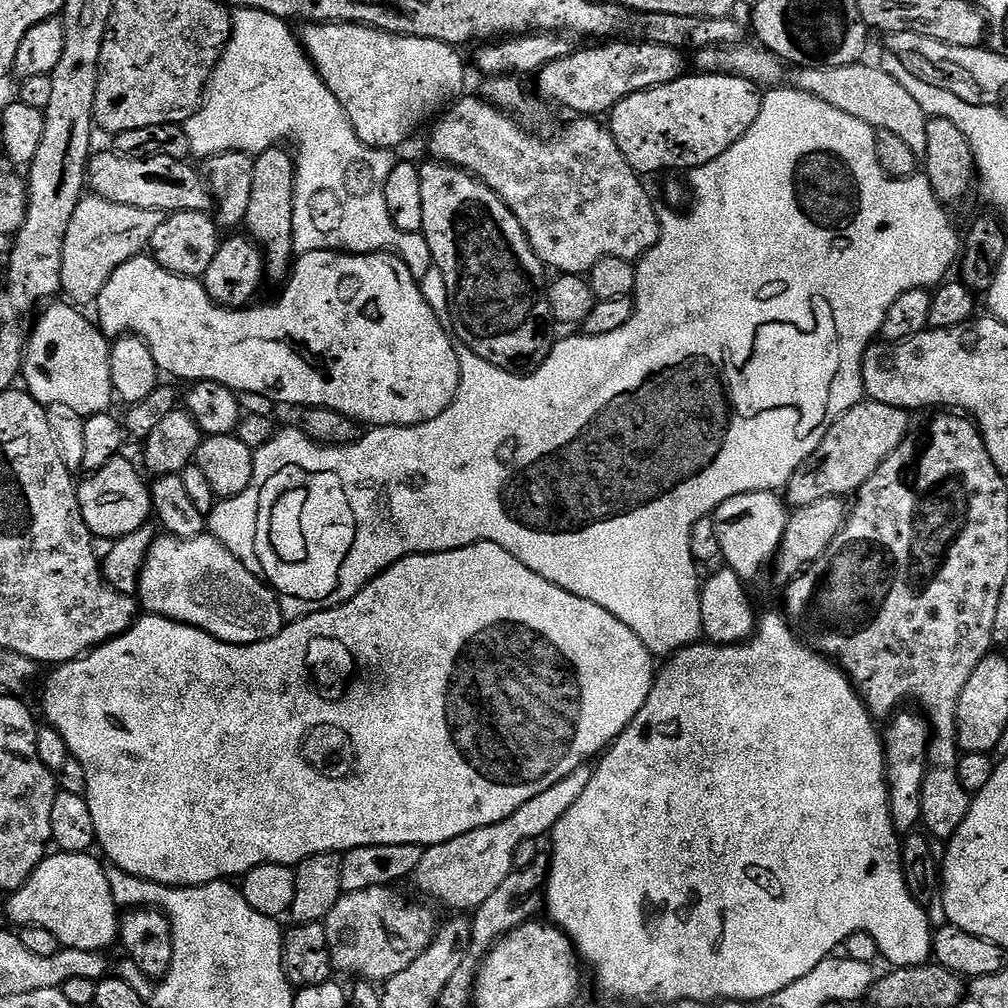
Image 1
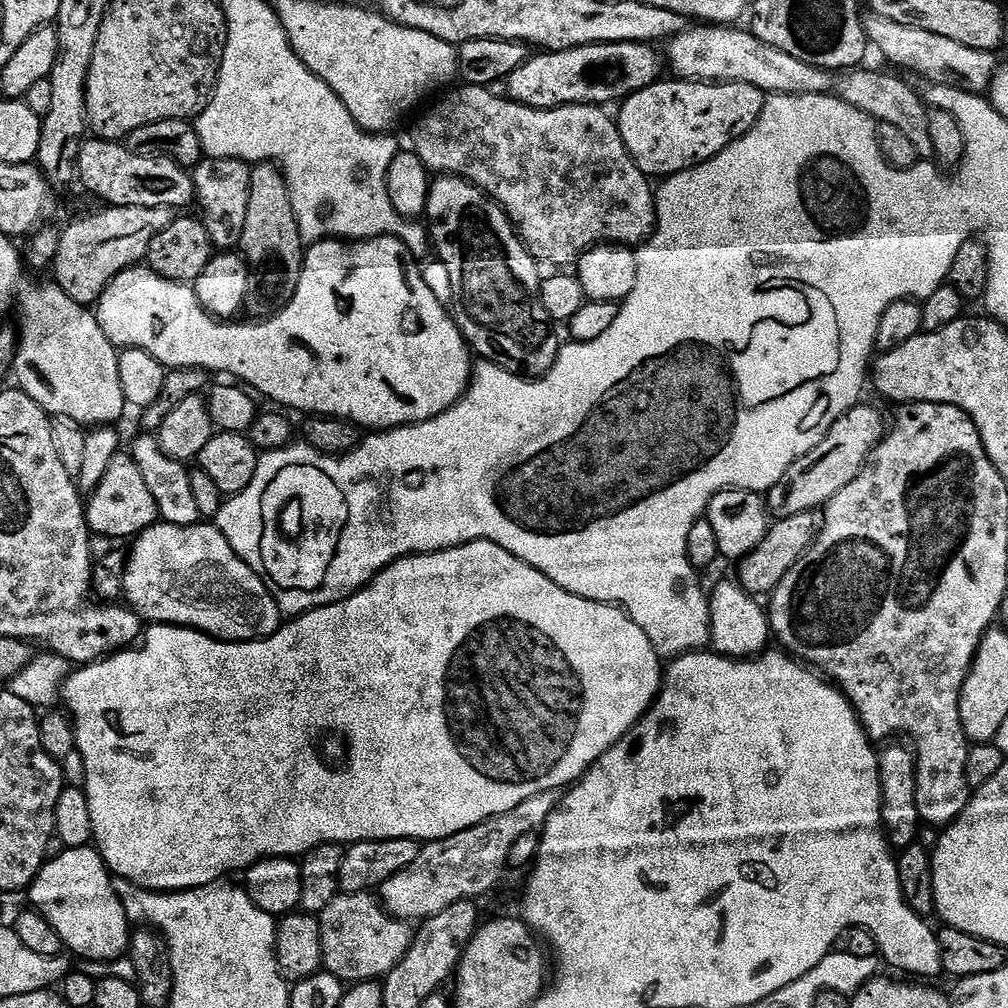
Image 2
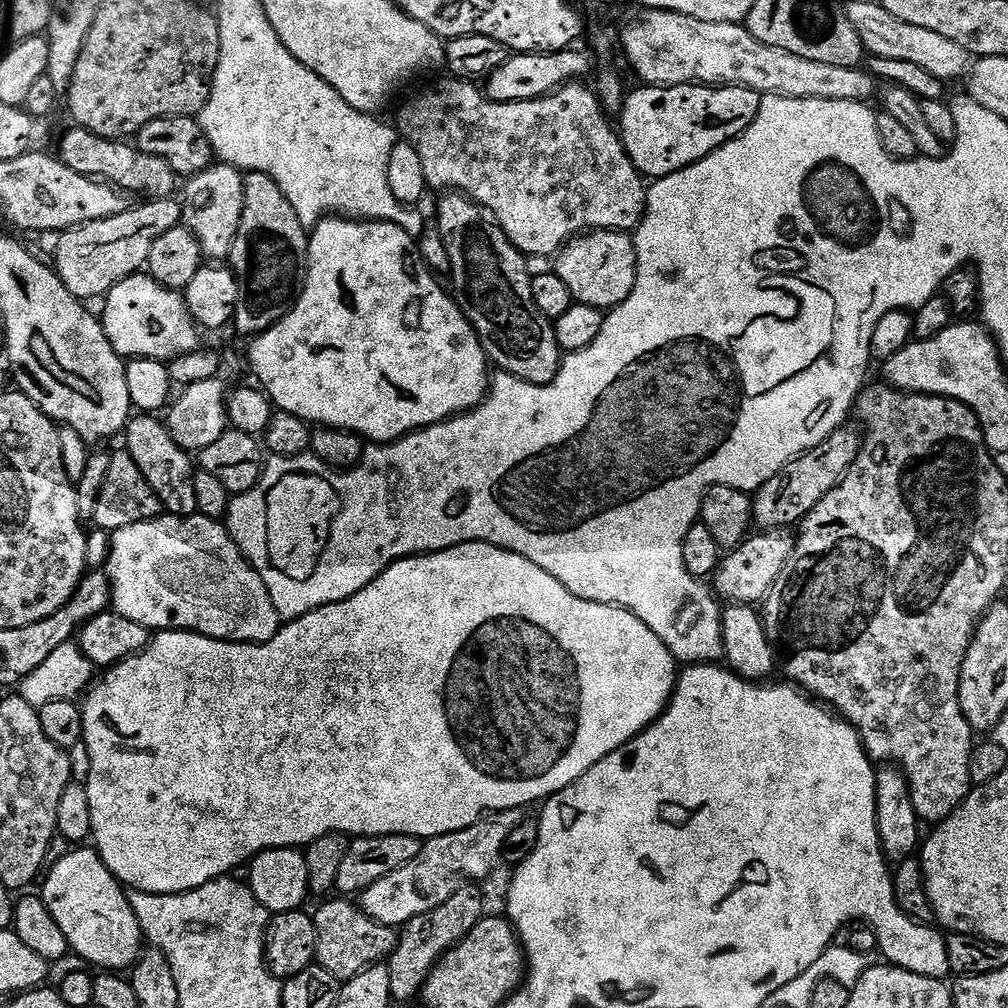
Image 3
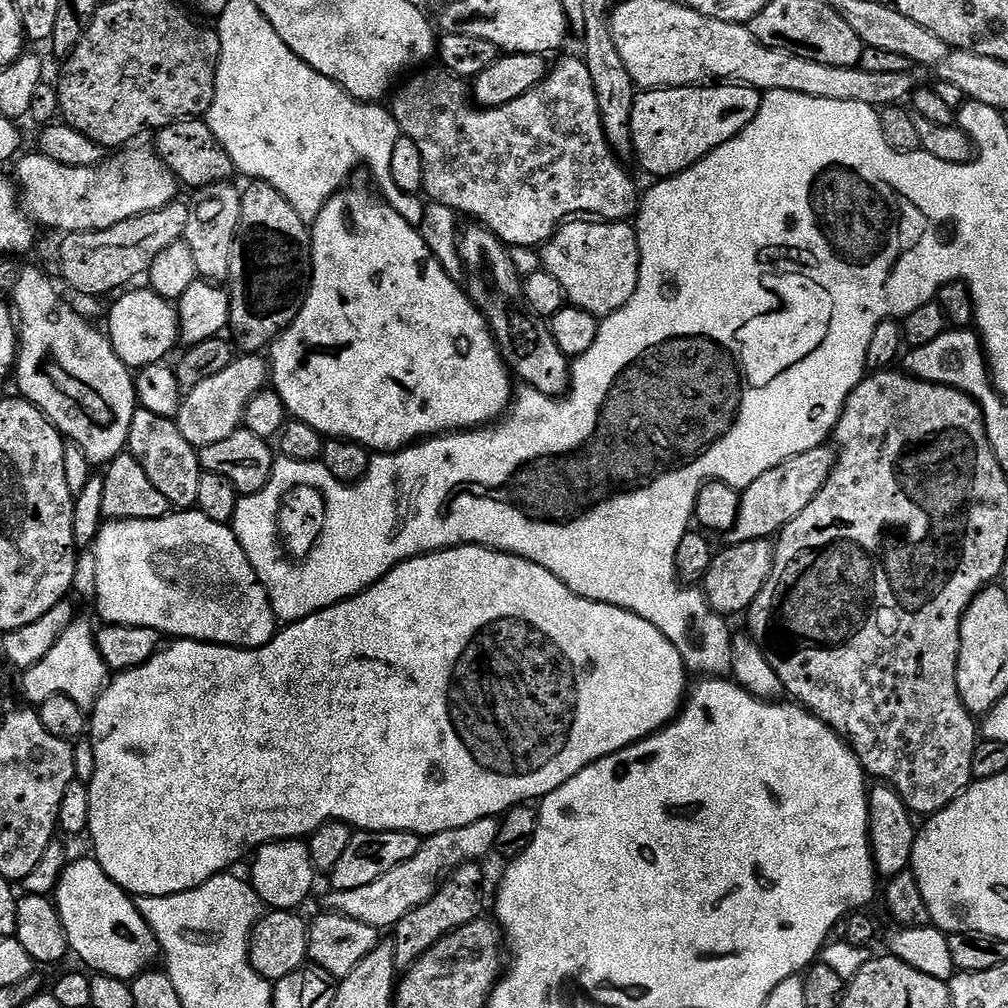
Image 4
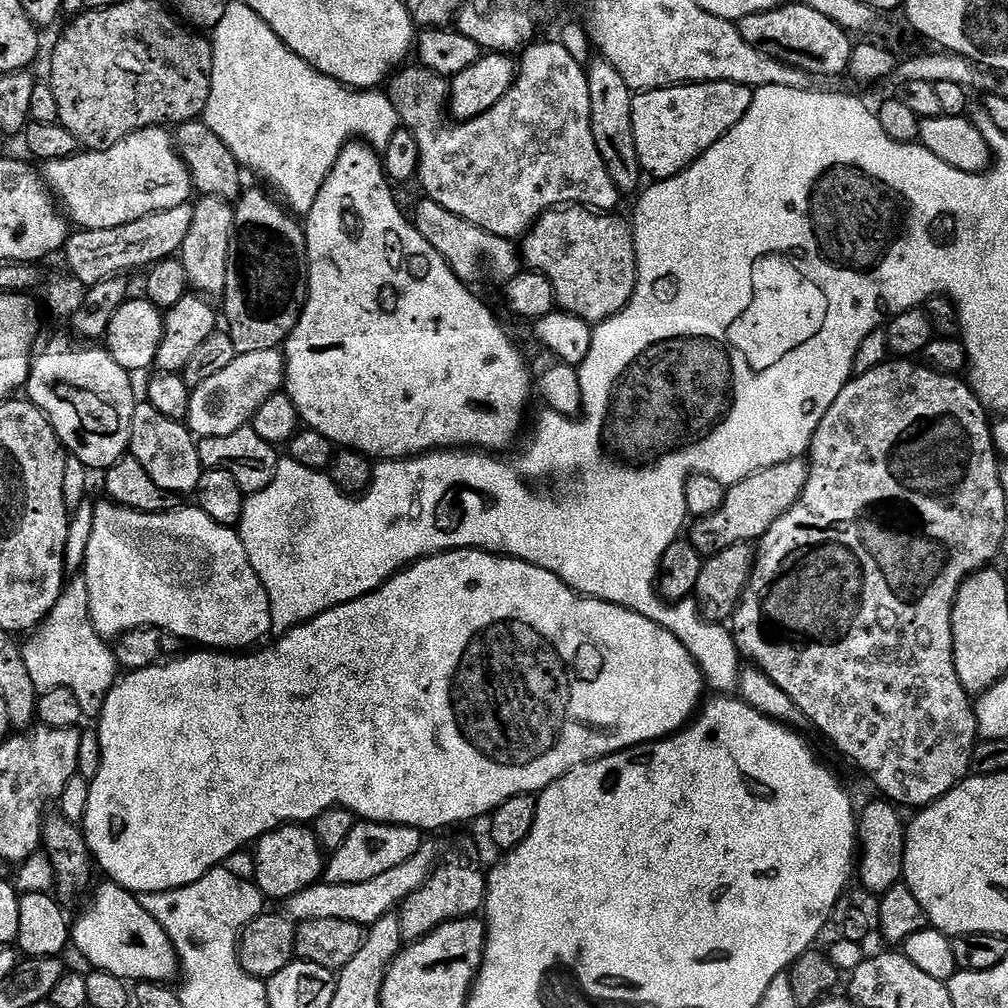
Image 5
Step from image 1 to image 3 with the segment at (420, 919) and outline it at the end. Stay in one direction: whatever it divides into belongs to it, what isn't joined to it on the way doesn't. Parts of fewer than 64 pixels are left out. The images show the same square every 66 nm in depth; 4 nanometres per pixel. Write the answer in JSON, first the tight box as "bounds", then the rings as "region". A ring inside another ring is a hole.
{"bounds":[315,898,398,982],"region":[[[348,898],[328,900],[317,912],[316,921],[316,959],[315,963],[325,968],[337,982],[343,982],[362,974],[362,970],[372,968],[375,964],[387,961],[396,948],[398,932],[395,928],[387,928],[370,918],[359,903]]]}

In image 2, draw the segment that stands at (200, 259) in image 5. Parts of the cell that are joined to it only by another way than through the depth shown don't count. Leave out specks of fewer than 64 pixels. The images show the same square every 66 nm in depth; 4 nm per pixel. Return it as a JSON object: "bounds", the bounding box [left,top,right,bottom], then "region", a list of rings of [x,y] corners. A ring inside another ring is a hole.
{"bounds":[191,158,253,250],"region":[[[230,158],[201,159],[191,169],[192,181],[196,184],[195,207],[200,207],[198,218],[210,236],[213,249],[236,250],[240,247],[242,230],[246,230],[246,206],[250,206],[250,178],[253,165],[244,160]]]}

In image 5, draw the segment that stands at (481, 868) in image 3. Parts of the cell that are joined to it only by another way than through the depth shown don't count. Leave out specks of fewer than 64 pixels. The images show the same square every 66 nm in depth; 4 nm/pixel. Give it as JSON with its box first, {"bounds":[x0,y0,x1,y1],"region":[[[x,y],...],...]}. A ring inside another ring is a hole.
{"bounds":[283,839,438,926],"region":[[[425,839],[420,845],[418,854],[414,854],[414,858],[402,862],[402,866],[394,866],[394,870],[386,870],[386,874],[378,874],[378,878],[370,878],[370,882],[354,882],[353,884],[321,882],[311,884],[306,890],[298,890],[298,894],[283,901],[283,911],[293,922],[317,920],[318,918],[338,918],[342,922],[371,926],[374,922],[378,922],[378,918],[393,915],[404,903],[404,900],[414,894],[414,890],[418,890],[427,882],[428,877],[432,874],[432,869],[438,863],[436,844],[432,840],[435,839]]]}

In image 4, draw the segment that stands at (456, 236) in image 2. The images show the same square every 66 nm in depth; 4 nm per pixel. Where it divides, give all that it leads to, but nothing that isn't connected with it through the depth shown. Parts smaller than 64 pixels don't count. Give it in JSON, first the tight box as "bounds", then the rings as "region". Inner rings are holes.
{"bounds":[459,226,572,397],"region":[[[483,226],[464,228],[459,233],[459,254],[464,268],[463,283],[472,304],[484,316],[488,331],[496,339],[500,357],[508,365],[511,375],[527,387],[547,396],[561,397],[572,382],[569,357],[558,346],[556,335],[541,317],[528,311],[522,297],[522,277],[512,265],[509,249],[492,231]]]}

